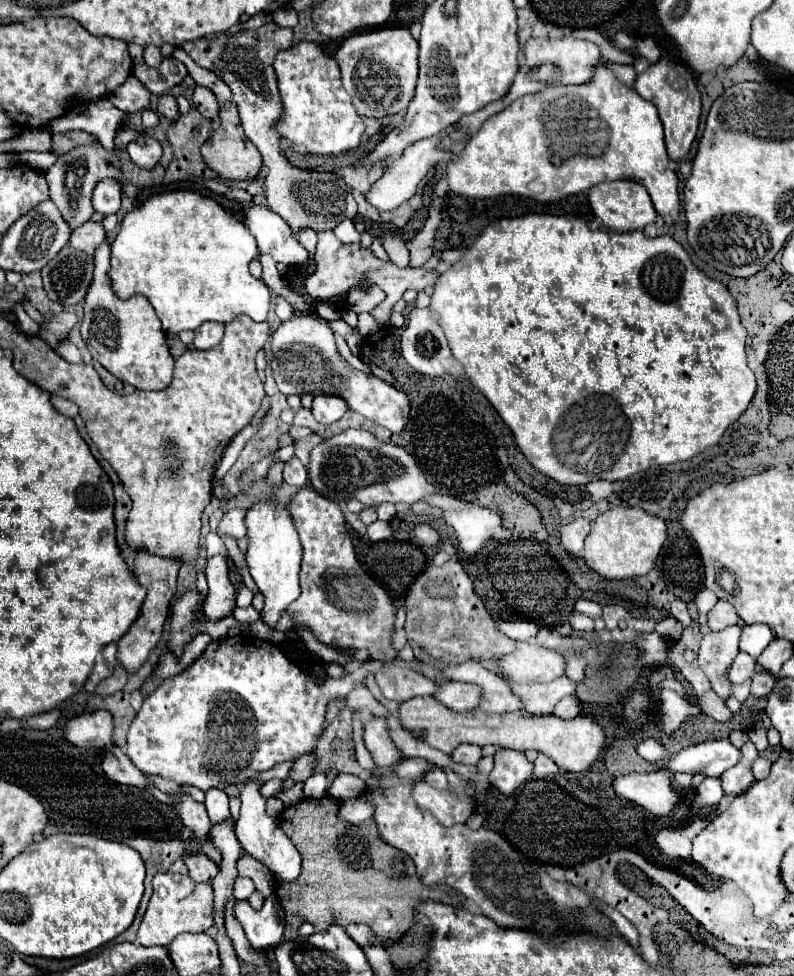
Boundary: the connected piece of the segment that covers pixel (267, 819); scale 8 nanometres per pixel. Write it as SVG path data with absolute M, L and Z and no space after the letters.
M246 783L244 789L240 791L242 809L240 809L240 817L236 821L236 835L248 855L252 855L260 863L264 863L276 877L280 877L284 881L294 881L300 875L300 853L296 851L294 843L282 833L278 819L274 819L266 813L266 799L258 793L258 787L260 787L260 783Z

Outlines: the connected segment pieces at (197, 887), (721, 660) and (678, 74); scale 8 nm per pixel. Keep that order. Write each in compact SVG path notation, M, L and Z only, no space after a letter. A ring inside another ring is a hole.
M158 873L154 877L154 893L148 903L146 915L138 929L138 941L150 945L170 945L180 933L204 933L212 927L212 885L194 883L188 875Z
M732 625L718 633L706 633L700 643L700 667L706 673L712 691L724 701L732 695L732 683L726 673L738 653L738 639L740 627Z
M660 59L652 63L642 75L638 75L634 89L640 93L640 97L652 101L658 107L658 115L664 125L664 141L666 141L668 155L674 161L682 161L690 153L690 147L698 133L700 115L702 115L702 97L690 69L680 63Z

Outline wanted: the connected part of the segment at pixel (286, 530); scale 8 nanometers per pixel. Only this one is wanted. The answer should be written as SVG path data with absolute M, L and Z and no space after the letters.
M276 497L254 501L246 509L244 525L246 525L246 537L248 537L246 563L252 579L256 581L260 593L266 599L266 605L262 609L262 621L274 627L278 617L286 611L286 607L300 595L298 571L302 563L302 545L298 541L298 533L290 517L288 505L276 501Z

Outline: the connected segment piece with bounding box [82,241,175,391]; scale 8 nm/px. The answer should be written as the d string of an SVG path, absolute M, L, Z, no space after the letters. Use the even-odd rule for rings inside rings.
M104 241L94 253L94 281L88 289L84 301L82 319L82 339L92 353L92 357L108 369L122 383L132 385L140 391L160 391L172 381L175 359L168 353L166 334L162 331L160 319L156 317L152 305L146 297L130 297L126 301L118 299L108 281L110 267L110 245Z

